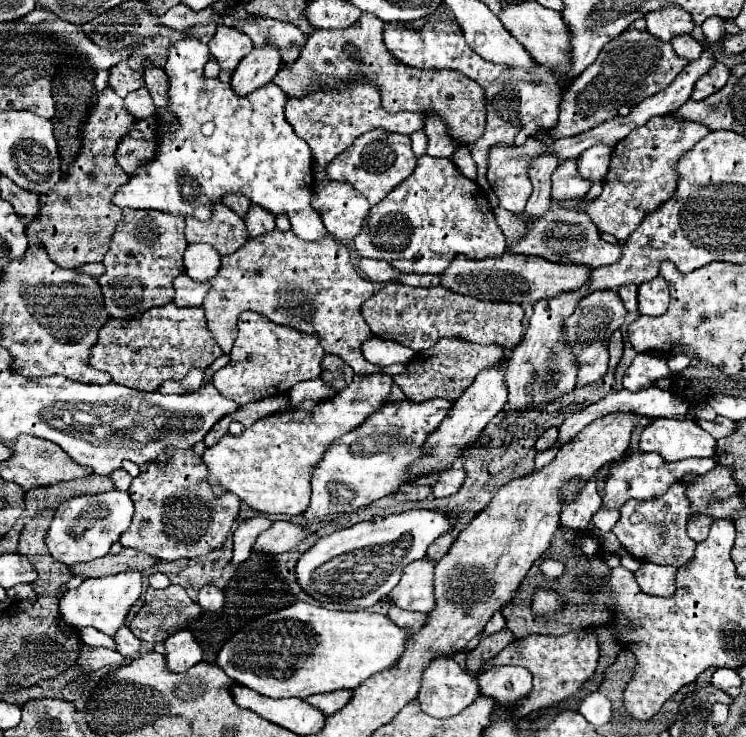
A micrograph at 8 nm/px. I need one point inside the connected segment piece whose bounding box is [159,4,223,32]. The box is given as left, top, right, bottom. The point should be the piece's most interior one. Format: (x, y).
(181, 17)

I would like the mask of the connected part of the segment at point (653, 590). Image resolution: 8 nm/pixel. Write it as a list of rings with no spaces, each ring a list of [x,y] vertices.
[[[643,562],[641,568],[635,572],[635,580],[641,592],[649,596],[669,598],[677,590],[675,574],[677,574],[677,568],[673,566],[659,566],[653,562]]]

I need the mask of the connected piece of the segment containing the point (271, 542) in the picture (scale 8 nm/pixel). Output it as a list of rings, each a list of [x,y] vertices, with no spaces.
[[[277,520],[271,524],[269,530],[259,534],[255,542],[255,552],[265,552],[265,554],[281,554],[287,550],[293,550],[299,542],[303,542],[309,536],[309,530],[301,524]]]

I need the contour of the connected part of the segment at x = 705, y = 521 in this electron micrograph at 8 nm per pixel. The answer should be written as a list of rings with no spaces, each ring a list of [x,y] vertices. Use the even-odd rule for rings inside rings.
[[[697,514],[695,518],[689,520],[687,524],[687,534],[691,540],[695,542],[703,542],[709,534],[709,528],[711,528],[711,522],[715,522],[709,514]]]

